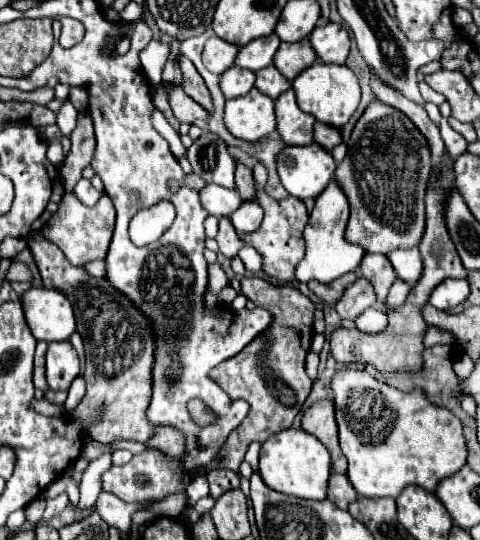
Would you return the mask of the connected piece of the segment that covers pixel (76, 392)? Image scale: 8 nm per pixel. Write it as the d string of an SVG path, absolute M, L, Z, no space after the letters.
M77 377L77 379L71 383L71 387L69 387L69 397L67 397L67 401L65 401L65 409L67 409L67 411L73 411L73 409L81 403L83 395L85 395L85 379L83 379L83 377Z

